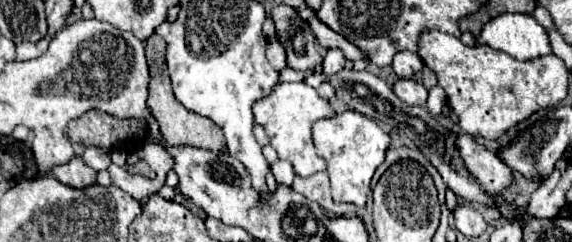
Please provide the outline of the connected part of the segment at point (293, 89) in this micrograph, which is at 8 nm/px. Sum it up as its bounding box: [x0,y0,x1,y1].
[253,82,335,176]

